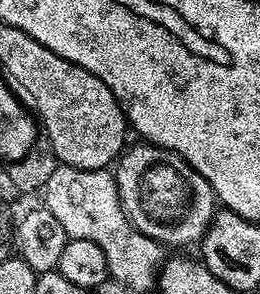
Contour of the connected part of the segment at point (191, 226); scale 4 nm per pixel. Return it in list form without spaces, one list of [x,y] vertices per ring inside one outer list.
[[[148,142],[131,145],[115,166],[119,199],[131,225],[164,246],[198,243],[217,209],[211,185],[182,157]]]

